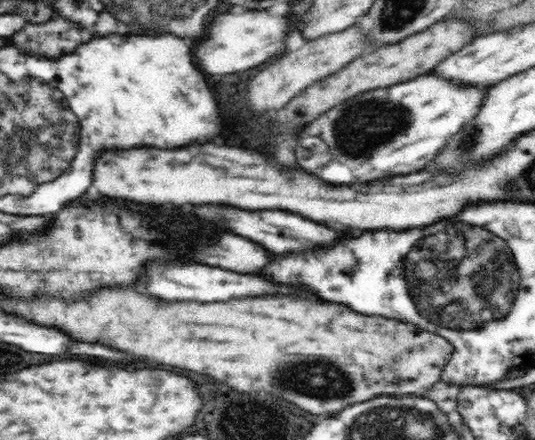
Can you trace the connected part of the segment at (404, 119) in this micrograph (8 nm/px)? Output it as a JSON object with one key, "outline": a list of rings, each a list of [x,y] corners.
{"outline":[[[420,78],[370,90],[334,106],[298,136],[294,160],[330,186],[368,182],[410,174],[435,157],[449,136],[475,117],[487,90],[452,90],[436,78]]]}

